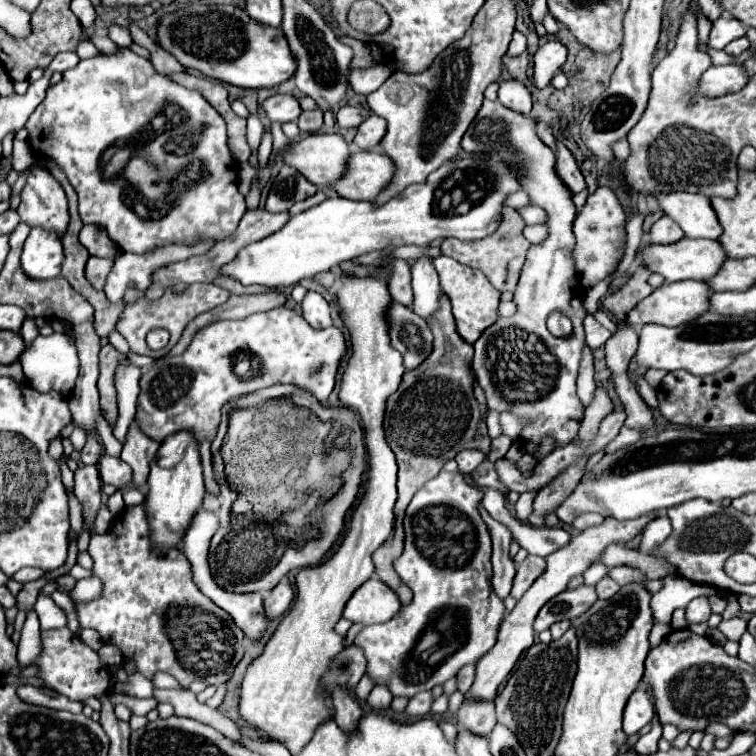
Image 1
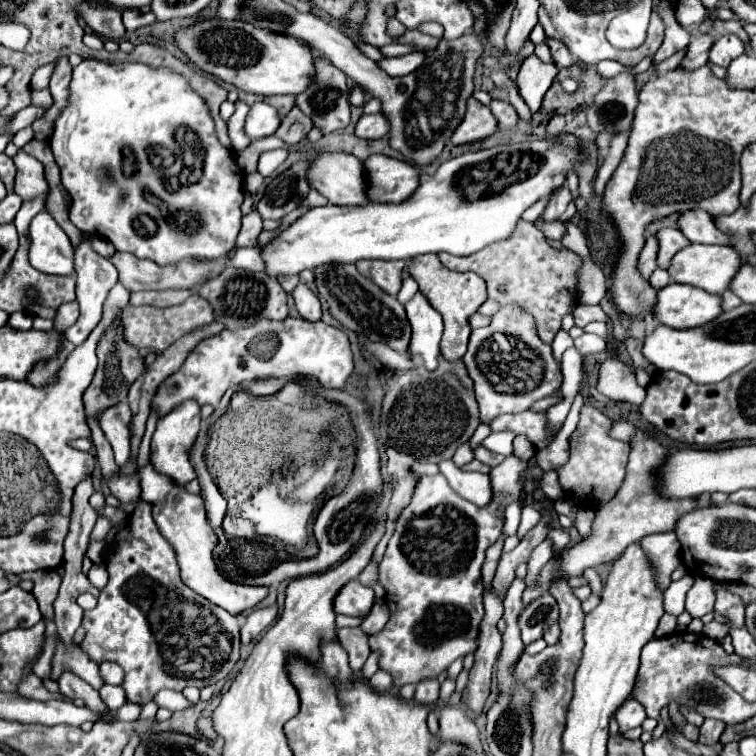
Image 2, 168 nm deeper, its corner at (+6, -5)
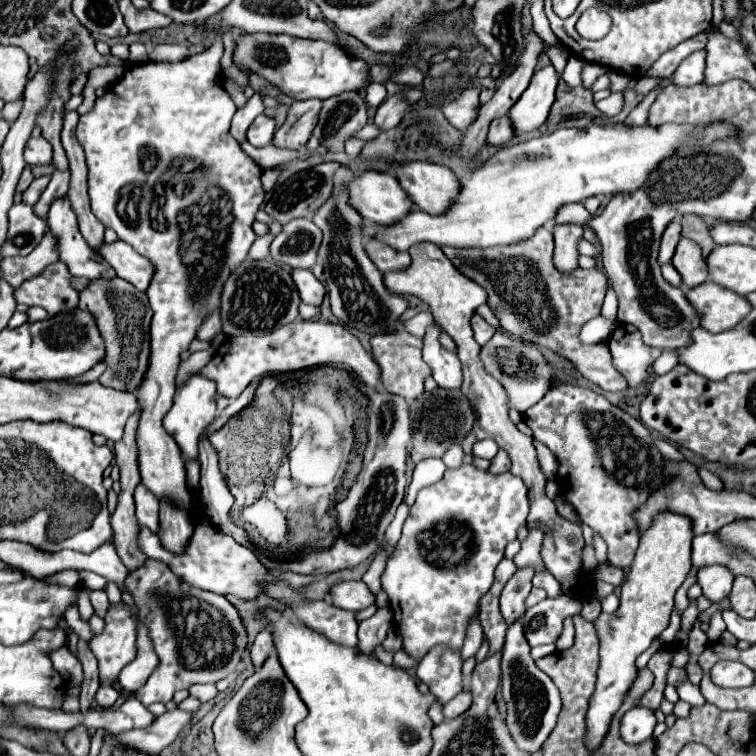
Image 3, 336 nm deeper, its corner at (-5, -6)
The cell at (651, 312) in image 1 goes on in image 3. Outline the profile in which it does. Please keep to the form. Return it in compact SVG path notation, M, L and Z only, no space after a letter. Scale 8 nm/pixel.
M710 281L686 289L686 299L700 311L700 327L710 333L720 333L742 321L752 309L746 297L726 291Z

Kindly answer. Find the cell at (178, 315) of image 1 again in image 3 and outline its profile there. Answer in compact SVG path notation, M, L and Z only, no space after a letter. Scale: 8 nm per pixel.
M214 311L212 315L208 315L208 319L204 319L204 323L200 325L200 331L196 331L196 339L200 339L200 341L212 341L218 333L222 333L220 311Z

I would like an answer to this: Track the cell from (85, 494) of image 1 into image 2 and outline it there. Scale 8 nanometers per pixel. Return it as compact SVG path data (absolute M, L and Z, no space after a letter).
M141 502L131 514L131 540L113 544L107 550L105 564L109 572L109 584L101 590L95 610L85 612L83 616L87 634L79 648L97 664L109 660L117 662L125 670L127 700L135 704L147 704L163 688L177 692L181 692L185 686L203 688L223 680L229 674L229 670L239 660L237 616L229 614L221 606L213 606L209 600L201 598L181 582L175 550L159 532L147 502Z

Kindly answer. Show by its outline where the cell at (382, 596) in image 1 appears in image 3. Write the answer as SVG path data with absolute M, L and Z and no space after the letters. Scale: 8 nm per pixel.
M344 581L330 589L330 597L334 607L346 611L362 611L374 605L374 593L362 581Z

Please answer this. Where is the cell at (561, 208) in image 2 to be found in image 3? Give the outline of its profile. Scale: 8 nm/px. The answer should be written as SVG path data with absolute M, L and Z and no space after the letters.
M566 223L566 225L554 225L552 227L554 233L554 265L558 267L558 271L572 271L576 269L576 259L578 259L578 249L576 243L582 237L582 225L574 225L574 223Z

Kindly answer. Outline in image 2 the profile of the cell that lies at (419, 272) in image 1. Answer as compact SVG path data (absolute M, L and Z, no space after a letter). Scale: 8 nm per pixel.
M419 292L405 306L405 310L411 322L411 330L413 330L409 352L413 356L419 356L427 370L437 370L439 356L441 356L439 342L443 334L441 316L437 314L437 310L429 306L429 302L425 302L425 296Z

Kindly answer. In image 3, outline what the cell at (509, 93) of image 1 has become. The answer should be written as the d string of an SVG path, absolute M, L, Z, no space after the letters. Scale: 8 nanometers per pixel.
M504 115L504 117L498 117L498 119L492 121L486 141L488 141L490 145L502 145L502 143L510 141L510 139L514 137L514 133L516 133L516 131L514 131L514 125L512 125L510 117Z

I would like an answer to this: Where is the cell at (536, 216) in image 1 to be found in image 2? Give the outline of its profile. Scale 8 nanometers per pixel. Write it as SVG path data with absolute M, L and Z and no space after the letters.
M537 220L535 226L539 226L549 240L563 240L563 236L565 236L565 232L567 232L565 224L559 224L559 222L549 222L549 224L545 224L545 222Z

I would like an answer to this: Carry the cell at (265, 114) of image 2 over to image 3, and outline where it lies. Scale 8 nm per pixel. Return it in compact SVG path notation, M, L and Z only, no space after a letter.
M260 115L260 117L254 119L252 127L248 129L246 139L248 139L254 147L266 147L268 143L272 143L274 131L276 131L274 119L268 117L268 115Z

